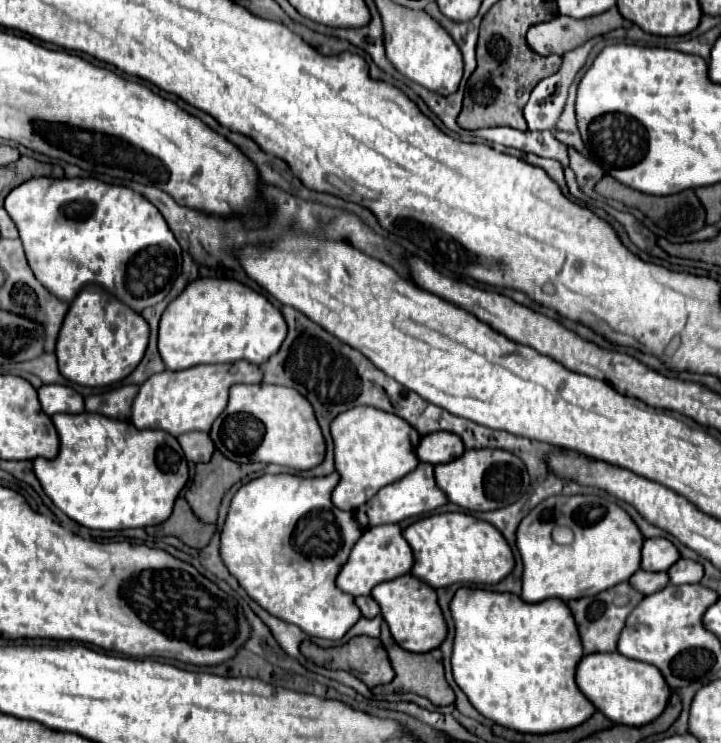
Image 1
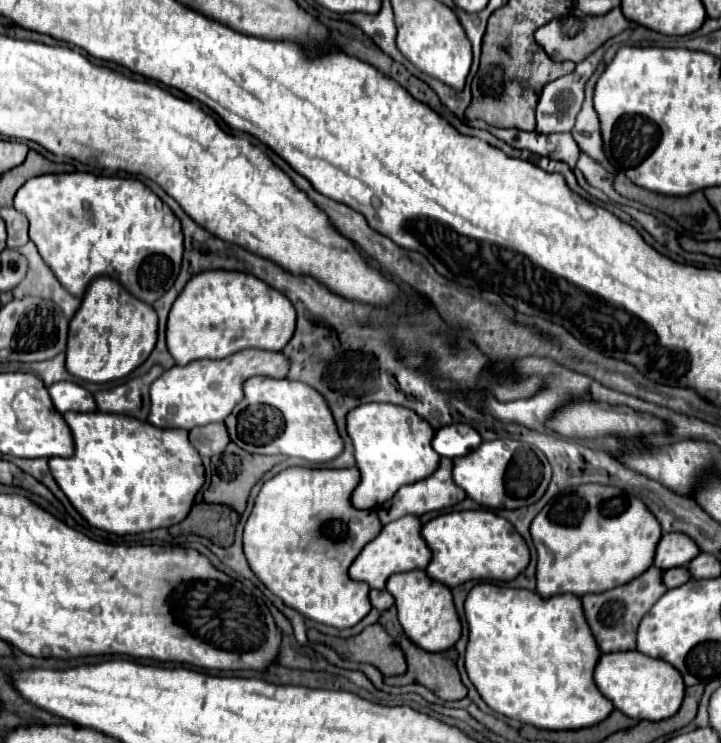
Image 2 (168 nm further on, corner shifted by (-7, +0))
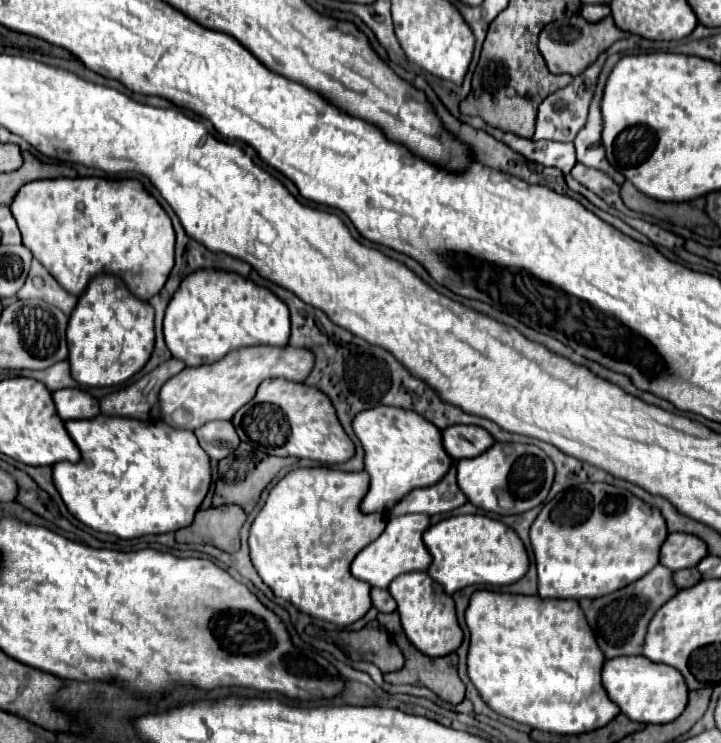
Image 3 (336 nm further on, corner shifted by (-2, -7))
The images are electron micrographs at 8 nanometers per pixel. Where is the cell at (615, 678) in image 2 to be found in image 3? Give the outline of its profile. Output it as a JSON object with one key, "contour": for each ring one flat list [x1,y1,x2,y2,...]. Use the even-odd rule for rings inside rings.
{"contour":[[641,655,617,657,611,661,605,661,601,677,609,699,631,721,655,723,655,725,669,723,669,721,675,721,687,705,687,685,681,673,677,669,671,669,669,665,653,663]]}

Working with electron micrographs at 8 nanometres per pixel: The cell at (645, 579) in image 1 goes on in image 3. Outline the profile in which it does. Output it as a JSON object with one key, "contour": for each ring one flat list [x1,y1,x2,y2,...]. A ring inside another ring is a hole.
{"contour":[[683,569,683,571,673,573,673,585,675,585,677,589,691,587,691,585,695,585,699,579,701,579,701,577,699,577,699,571,695,571,695,569]]}

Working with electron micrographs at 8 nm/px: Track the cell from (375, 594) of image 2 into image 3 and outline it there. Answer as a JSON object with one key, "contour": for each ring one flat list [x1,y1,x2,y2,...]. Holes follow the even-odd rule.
{"contour":[[371,589,371,601,373,601,373,607,381,613,391,613,397,607,395,599,391,599,389,593,383,589]]}

